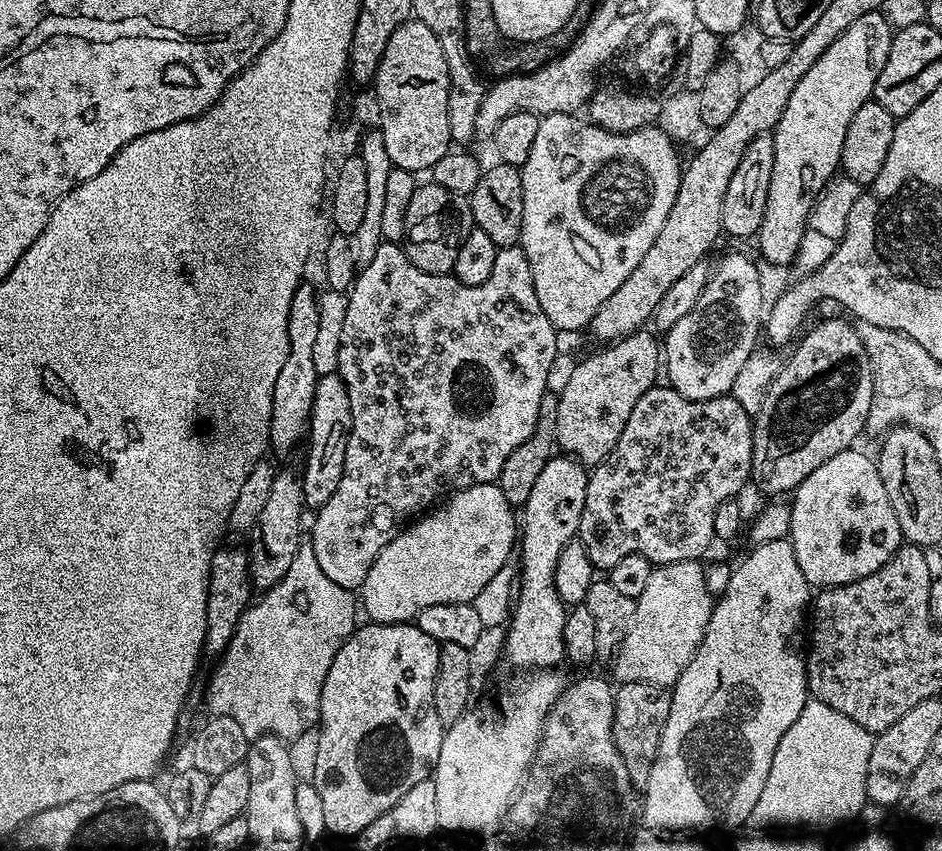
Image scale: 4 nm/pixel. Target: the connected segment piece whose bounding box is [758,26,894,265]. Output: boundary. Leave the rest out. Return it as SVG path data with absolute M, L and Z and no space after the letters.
M864 27L846 30L846 34L842 34L842 38L838 38L838 42L834 42L834 46L830 46L814 66L810 66L810 70L806 70L802 82L794 86L794 94L790 94L790 102L786 102L786 110L774 129L774 174L770 174L766 210L758 233L760 252L772 264L791 265L795 261L802 238L809 229L811 210L823 189L837 175L842 141L846 139L850 118L854 118L858 106L872 99L874 82L878 82L878 74L882 74L882 66L886 66L893 29Z

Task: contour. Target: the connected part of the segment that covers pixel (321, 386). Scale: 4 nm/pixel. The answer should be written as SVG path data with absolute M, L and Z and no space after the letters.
M332 370L317 375L314 386L314 406L306 437L308 461L302 464L302 490L304 506L308 510L318 510L330 502L334 490L338 490L338 482L342 482L342 470L346 462L346 442L350 438L352 415L350 414L350 394L346 390L346 382L339 371Z

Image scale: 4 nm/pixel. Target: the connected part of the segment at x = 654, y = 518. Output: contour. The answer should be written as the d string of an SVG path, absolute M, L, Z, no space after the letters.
M653 386L638 398L638 406L630 414L630 422L626 422L626 430L622 430L622 438L618 438L618 446L610 450L610 454L601 464L591 469L586 486L586 506L582 506L582 518L580 519L580 531L578 539L586 546L586 554L590 554L590 562L593 569L607 570L612 568L620 559L626 558L626 554L638 554L641 552L653 565L673 564L683 560L700 560L703 552L711 544L714 544L714 514L718 514L718 506L722 502L739 496L744 485L749 483L752 475L752 426L753 417L741 406L731 394L725 394L709 400L691 400L682 398L670 386Z

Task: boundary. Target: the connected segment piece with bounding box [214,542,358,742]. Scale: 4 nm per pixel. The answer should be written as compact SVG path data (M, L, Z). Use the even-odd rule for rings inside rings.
M311 542L301 543L300 552L294 558L294 562L290 562L290 570L280 579L278 585L278 593L280 597L276 600L276 612L264 612L260 616L260 652L235 652L229 650L223 653L220 665L216 668L216 709L217 716L229 716L238 722L238 726L242 726L242 734L246 734L249 738L257 736L279 736L285 742L293 742L299 738L303 732L308 732L317 727L320 718L320 699L322 698L322 682L326 682L326 673L330 671L330 662L334 662L334 654L338 654L338 650L348 640L349 636L356 631L358 627L358 619L356 620L356 612L358 616L358 600L356 600L349 589L338 586L338 582L330 582L330 578L326 578L322 566L318 566L318 558L314 558L314 546Z

